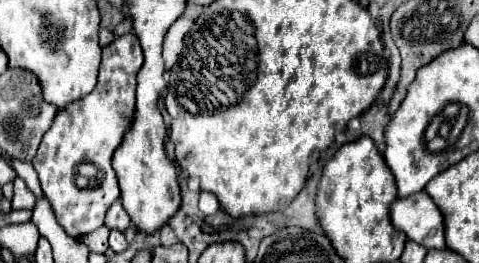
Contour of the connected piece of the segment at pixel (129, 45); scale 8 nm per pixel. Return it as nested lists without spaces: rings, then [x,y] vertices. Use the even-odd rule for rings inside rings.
[[[135,34],[119,36],[107,48],[103,48],[99,82],[95,90],[69,104],[65,110],[57,112],[53,126],[43,136],[37,156],[33,158],[43,194],[49,198],[55,210],[55,218],[63,230],[73,238],[81,238],[79,234],[87,234],[99,228],[105,220],[105,212],[119,198],[119,184],[111,168],[111,156],[117,144],[123,140],[125,130],[131,126],[137,86],[135,78],[141,66],[143,52]],[[83,162],[93,164],[99,170],[99,174],[91,178],[91,188],[79,188],[75,184],[77,166]]]

